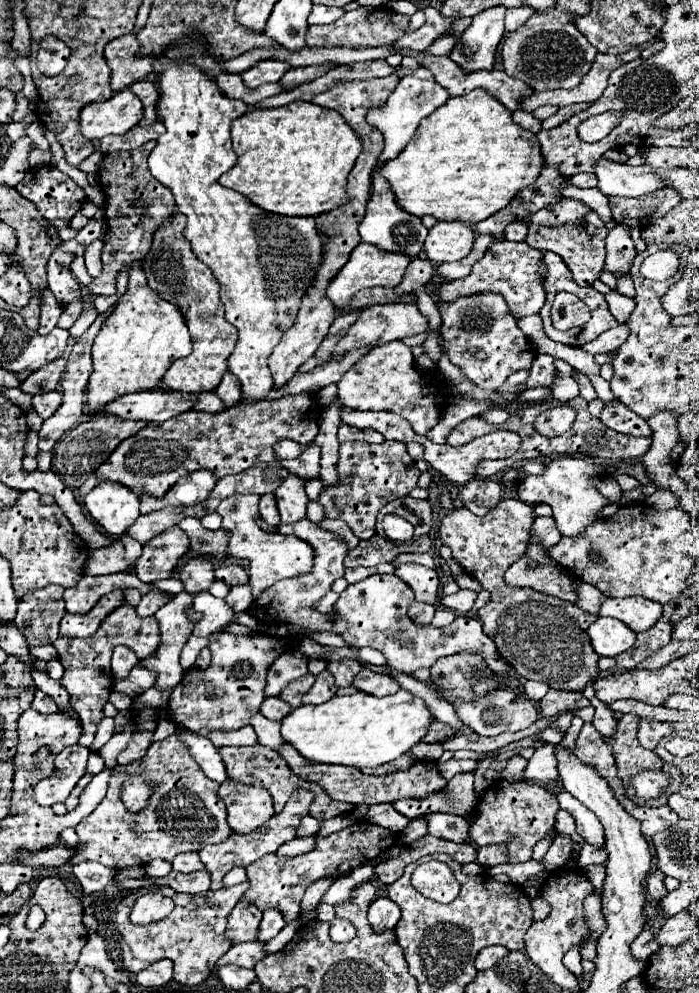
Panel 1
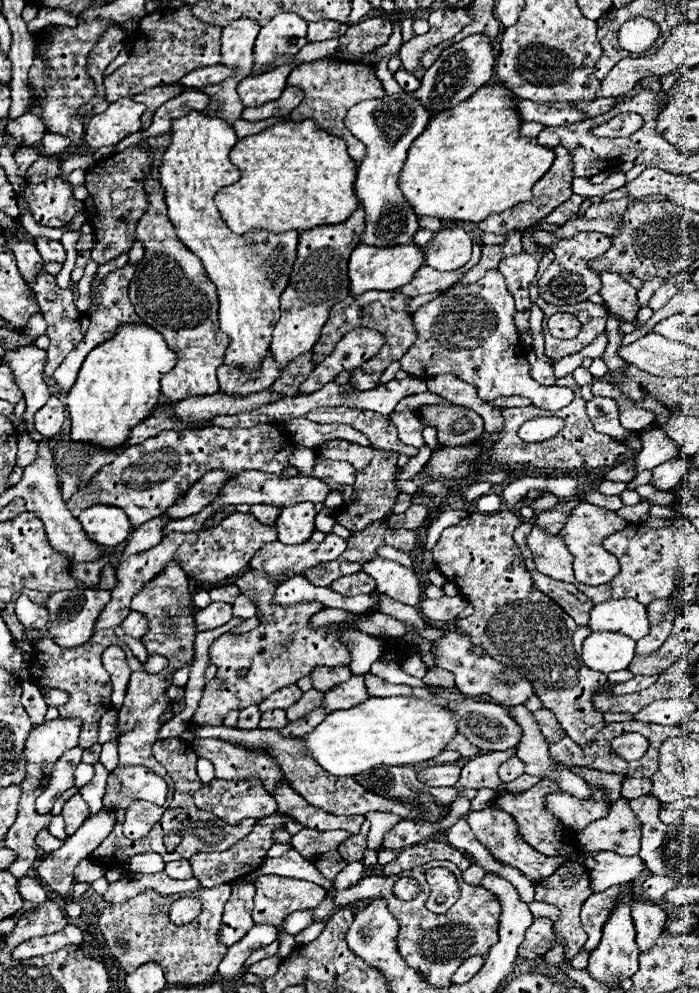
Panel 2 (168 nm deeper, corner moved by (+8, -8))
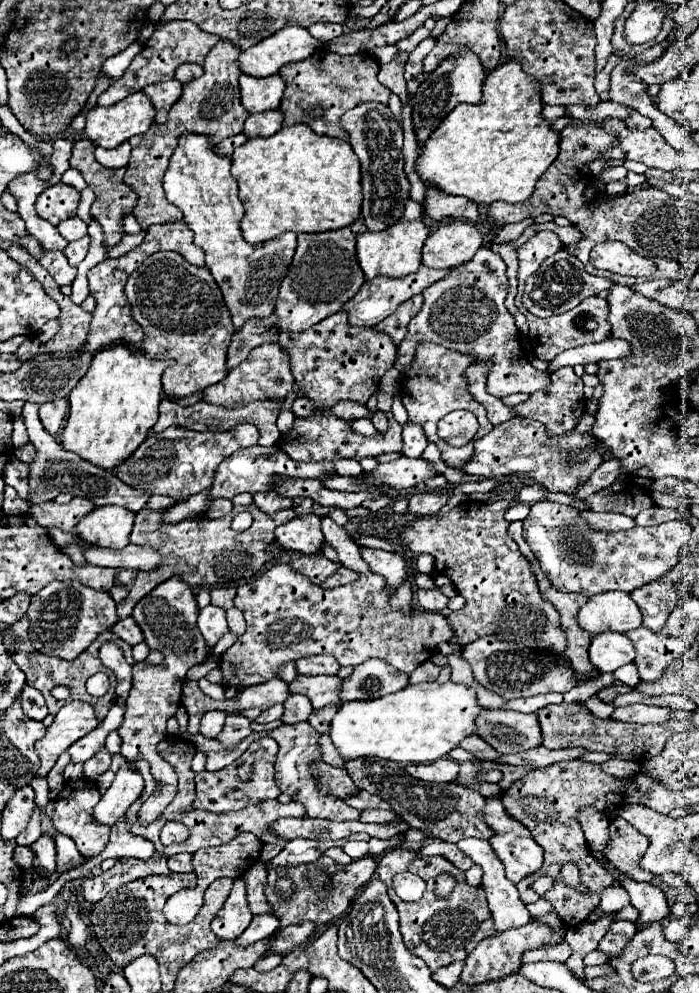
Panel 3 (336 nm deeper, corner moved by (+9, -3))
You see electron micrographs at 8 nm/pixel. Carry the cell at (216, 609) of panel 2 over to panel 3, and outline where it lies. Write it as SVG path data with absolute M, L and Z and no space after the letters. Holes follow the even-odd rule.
M205 606L199 612L199 620L197 626L207 642L207 648L213 650L213 646L219 642L219 638L229 632L227 628L227 620L225 620L225 610L217 608L217 606Z

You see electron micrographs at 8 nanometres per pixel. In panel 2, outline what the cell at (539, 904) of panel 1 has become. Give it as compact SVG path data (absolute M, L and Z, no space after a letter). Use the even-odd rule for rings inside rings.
M534 917L532 925L526 931L526 939L520 945L518 955L524 959L536 959L546 953L550 941L552 941L552 921L548 917Z

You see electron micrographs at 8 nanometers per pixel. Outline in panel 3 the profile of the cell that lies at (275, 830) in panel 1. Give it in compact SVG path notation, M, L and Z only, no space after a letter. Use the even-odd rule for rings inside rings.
M241 832L227 844L197 850L193 856L197 886L205 890L217 878L237 878L245 874L259 860L261 846L263 842L255 834Z

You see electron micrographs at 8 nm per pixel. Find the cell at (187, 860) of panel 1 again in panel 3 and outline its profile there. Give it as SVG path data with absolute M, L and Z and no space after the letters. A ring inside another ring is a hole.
M189 852L171 856L171 858L169 858L169 870L171 870L171 872L191 872L191 870L193 870L191 858L193 858L193 854L189 854Z

